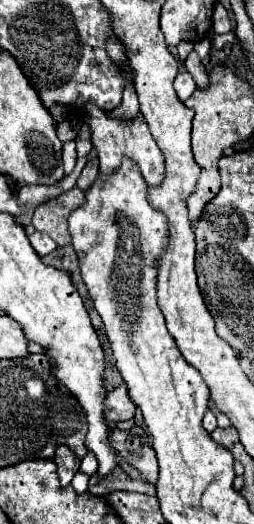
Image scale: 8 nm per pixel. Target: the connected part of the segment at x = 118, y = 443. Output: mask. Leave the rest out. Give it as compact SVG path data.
M133 426L131 430L113 428L111 442L117 454L127 462L133 464L141 476L155 484L157 480L157 458L153 458L153 448L149 444L149 434L143 426Z

